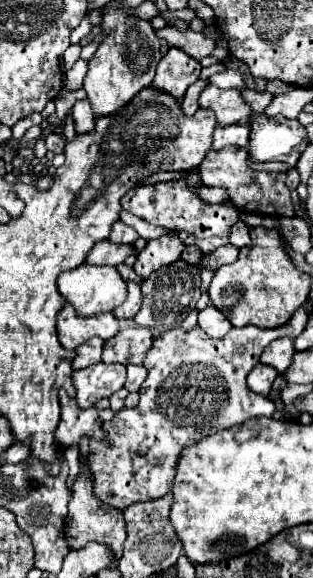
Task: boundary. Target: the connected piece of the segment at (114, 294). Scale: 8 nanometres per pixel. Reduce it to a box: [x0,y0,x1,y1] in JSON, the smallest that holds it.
[56,266,126,316]

